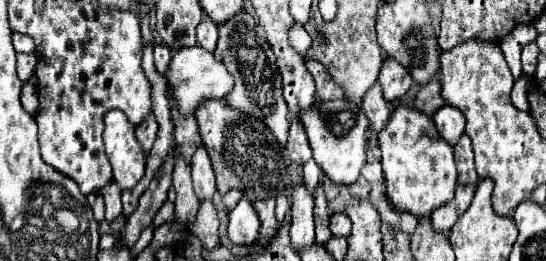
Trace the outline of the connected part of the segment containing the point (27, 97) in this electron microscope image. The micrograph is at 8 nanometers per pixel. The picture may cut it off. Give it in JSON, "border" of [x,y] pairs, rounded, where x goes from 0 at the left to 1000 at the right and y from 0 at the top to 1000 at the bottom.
{"border":[[[42,326],[40,333],[40,402],[51,433],[66,433],[71,406],[68,341],[62,326]]]}

